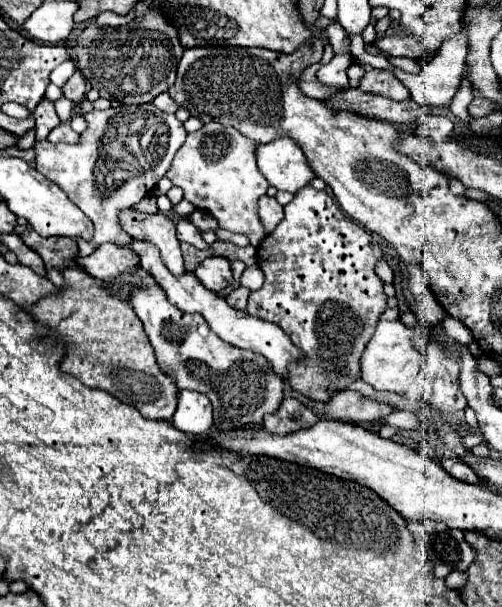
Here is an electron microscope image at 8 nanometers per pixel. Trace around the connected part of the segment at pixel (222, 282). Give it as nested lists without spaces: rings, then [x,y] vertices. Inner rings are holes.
[[[207,258],[197,266],[195,276],[203,282],[205,288],[221,292],[233,282],[231,262],[227,258]]]

